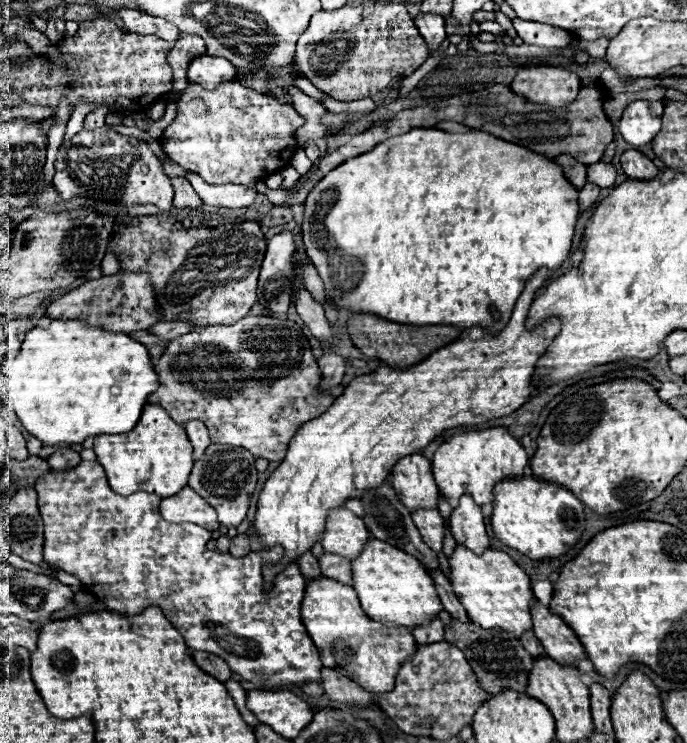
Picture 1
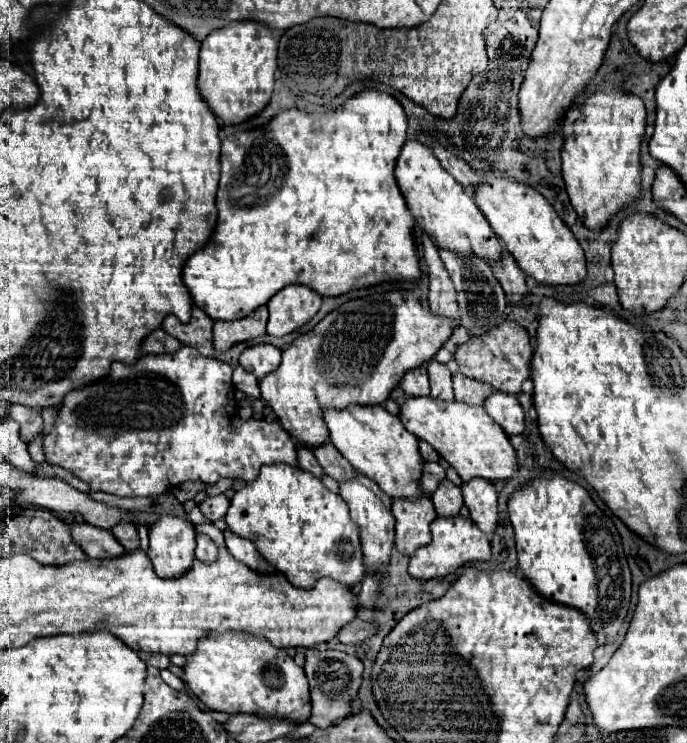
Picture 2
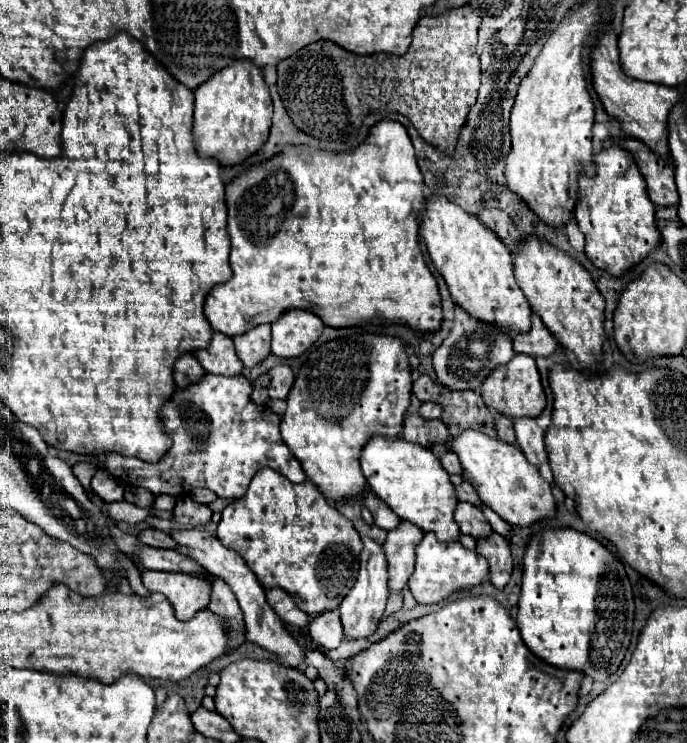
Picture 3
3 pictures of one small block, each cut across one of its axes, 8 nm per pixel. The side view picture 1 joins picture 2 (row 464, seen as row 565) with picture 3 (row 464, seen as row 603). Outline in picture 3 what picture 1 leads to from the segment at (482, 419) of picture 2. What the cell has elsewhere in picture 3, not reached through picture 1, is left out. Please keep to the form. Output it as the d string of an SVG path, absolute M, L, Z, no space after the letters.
M462 430L444 446L460 458L464 468L462 478L474 486L480 500L508 524L530 526L540 518L554 516L556 500L552 496L550 484L540 476L538 468L526 460L518 446L490 438L480 430Z

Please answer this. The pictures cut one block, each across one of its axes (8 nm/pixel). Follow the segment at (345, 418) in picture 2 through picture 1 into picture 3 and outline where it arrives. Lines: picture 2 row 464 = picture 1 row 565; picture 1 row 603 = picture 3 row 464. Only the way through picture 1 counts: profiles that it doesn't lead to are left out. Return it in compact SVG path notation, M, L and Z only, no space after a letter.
M374 434L362 446L360 466L370 490L382 498L402 520L408 520L424 532L436 532L440 540L458 540L460 530L454 522L454 508L458 504L452 494L448 472L442 470L438 458L424 446L406 442L402 436L388 438Z

